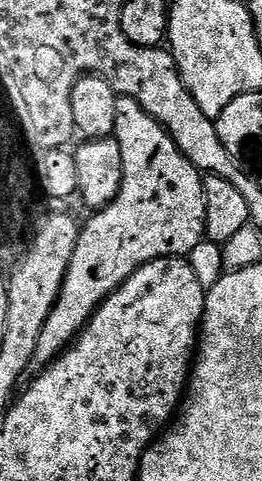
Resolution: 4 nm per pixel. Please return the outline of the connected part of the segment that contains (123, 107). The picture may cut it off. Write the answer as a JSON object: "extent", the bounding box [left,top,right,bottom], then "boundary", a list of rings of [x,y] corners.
{"extent":[35,96,207,367],"boundary":[[[117,96],[117,123],[115,124],[115,140],[121,147],[121,163],[123,164],[123,182],[121,191],[109,207],[90,214],[91,218],[82,222],[77,239],[77,247],[73,251],[73,259],[69,271],[65,275],[65,283],[59,292],[57,303],[41,331],[41,339],[37,339],[35,365],[46,367],[55,358],[67,350],[68,345],[82,333],[91,321],[94,313],[100,312],[102,303],[112,293],[117,292],[138,269],[166,257],[186,258],[207,236],[205,223],[205,191],[203,190],[204,174],[181,155],[177,143],[165,131],[153,115],[149,115],[139,106],[138,101],[128,97]]]}

